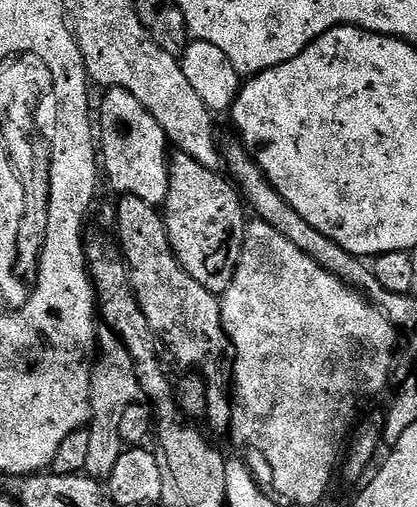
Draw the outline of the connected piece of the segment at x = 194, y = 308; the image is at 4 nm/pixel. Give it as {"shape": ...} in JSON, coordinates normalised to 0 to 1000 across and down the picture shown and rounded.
{"shape":[[[309,383],[295,385],[285,396],[276,400],[278,442],[273,462],[281,462],[276,467],[283,471],[297,515],[307,519],[307,542],[317,554],[317,574],[326,580],[331,600],[341,607],[350,631],[360,631],[360,647],[369,647],[374,665],[398,684],[400,696],[405,690],[436,720],[451,722],[441,726],[489,722],[492,732],[487,730],[487,736],[494,740],[499,755],[496,838],[508,838],[518,848],[544,850],[556,838],[559,787],[549,779],[547,785],[537,779],[537,767],[544,761],[549,767],[552,753],[549,748],[547,753],[537,748],[537,738],[528,732],[525,718],[518,716],[535,702],[537,688],[544,692],[552,682],[532,639],[528,588],[504,578],[494,568],[484,568],[484,560],[475,560],[475,552],[465,552],[465,544],[456,544],[456,536],[446,536],[446,529],[432,525],[432,517],[422,511],[422,499],[408,481],[393,424],[376,408],[350,402],[350,394],[331,394],[331,387],[312,387]]]}

